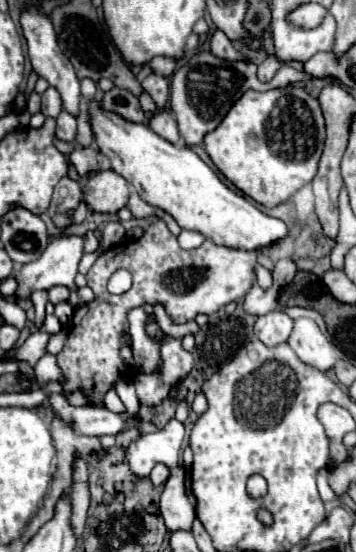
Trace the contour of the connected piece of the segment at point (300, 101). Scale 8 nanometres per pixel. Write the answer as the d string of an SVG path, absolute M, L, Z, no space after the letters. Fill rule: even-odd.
M286 86L266 92L244 92L220 126L204 138L204 148L216 168L236 188L258 204L272 208L286 202L316 176L324 140L326 124L318 100L302 88Z

